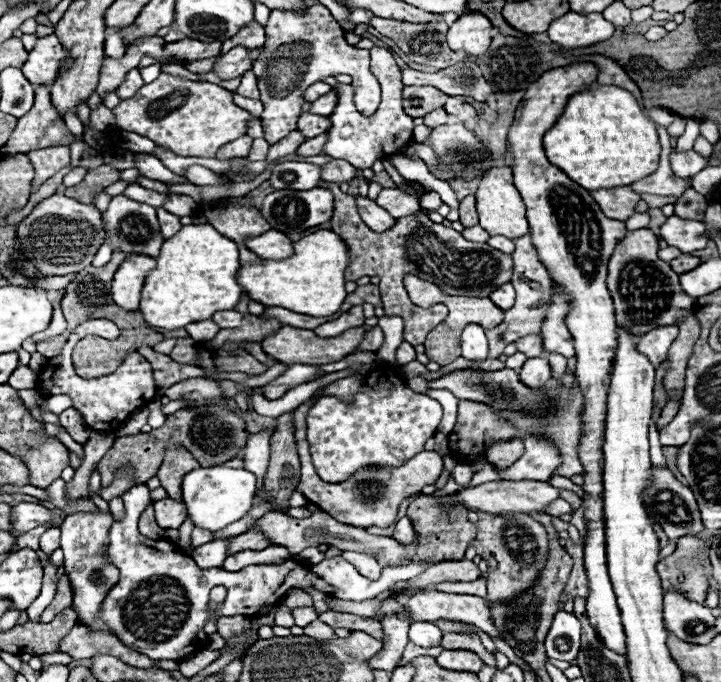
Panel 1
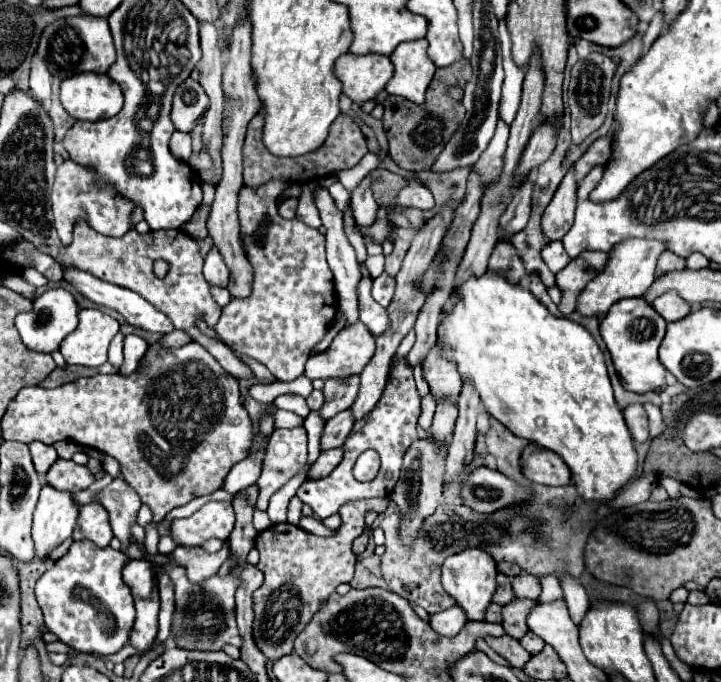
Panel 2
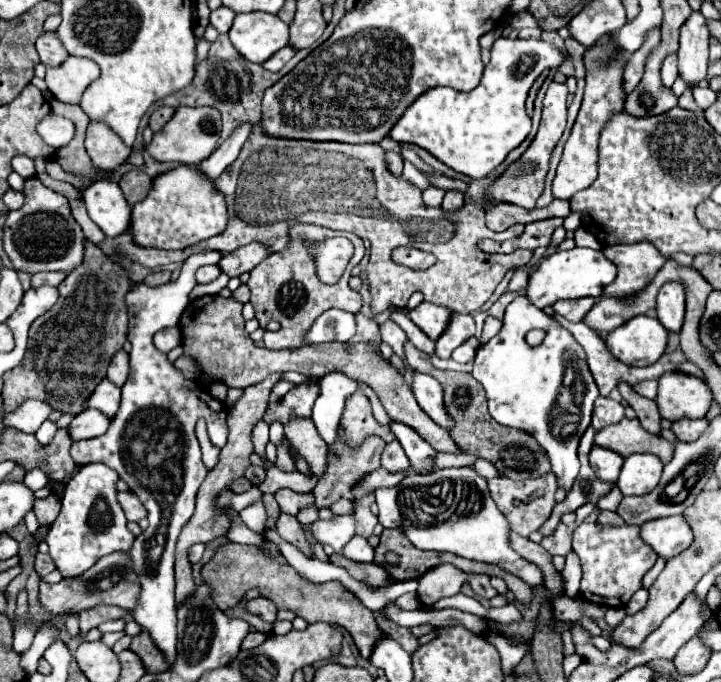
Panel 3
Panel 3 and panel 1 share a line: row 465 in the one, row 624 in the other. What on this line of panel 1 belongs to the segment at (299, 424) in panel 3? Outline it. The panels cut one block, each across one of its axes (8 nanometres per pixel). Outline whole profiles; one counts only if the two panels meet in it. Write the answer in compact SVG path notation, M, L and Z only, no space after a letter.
M314 620L308 626L304 626L304 636L312 636L312 638L322 640L322 638L332 638L336 634L334 634L334 630L328 624L324 624L320 620Z

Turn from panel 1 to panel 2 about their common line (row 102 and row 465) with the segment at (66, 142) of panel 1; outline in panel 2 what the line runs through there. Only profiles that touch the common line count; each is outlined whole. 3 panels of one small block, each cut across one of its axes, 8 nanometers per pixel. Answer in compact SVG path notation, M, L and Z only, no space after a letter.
M32 442L28 448L30 448L30 456L32 456L32 462L34 462L34 468L38 474L46 474L50 470L50 466L58 460L54 446Z

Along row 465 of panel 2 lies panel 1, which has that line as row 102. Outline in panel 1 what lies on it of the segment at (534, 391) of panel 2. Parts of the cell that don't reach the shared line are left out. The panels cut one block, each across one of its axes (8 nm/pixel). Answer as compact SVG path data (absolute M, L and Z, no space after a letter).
M598 86L568 98L558 122L544 134L548 160L586 190L628 186L658 168L660 142L656 124L644 116L632 92Z

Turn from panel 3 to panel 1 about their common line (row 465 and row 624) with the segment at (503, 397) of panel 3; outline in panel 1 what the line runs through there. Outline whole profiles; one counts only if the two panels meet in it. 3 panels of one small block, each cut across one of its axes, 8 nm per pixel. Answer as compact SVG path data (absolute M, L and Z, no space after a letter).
M558 610L544 640L548 658L572 662L580 652L580 622L574 614Z

